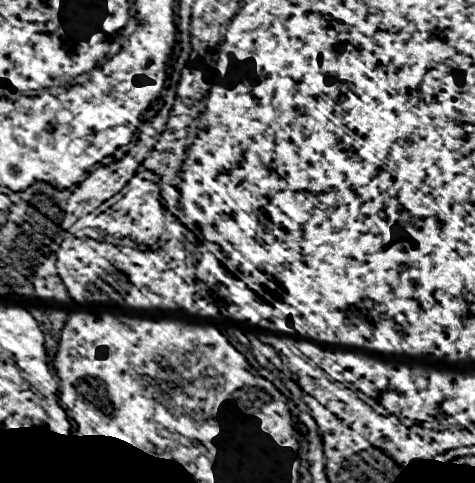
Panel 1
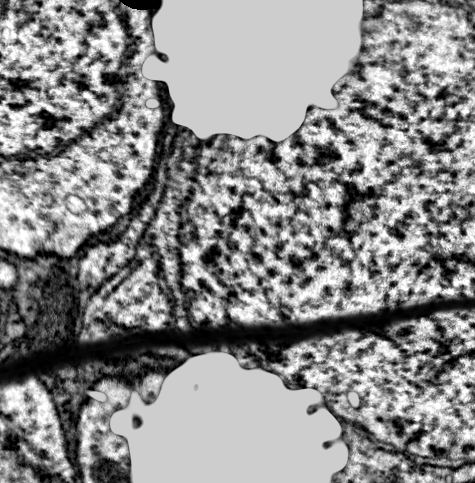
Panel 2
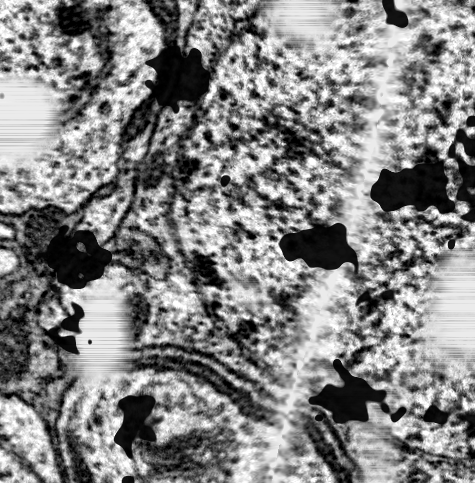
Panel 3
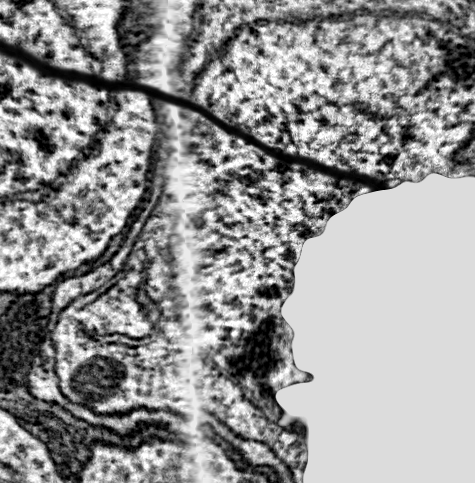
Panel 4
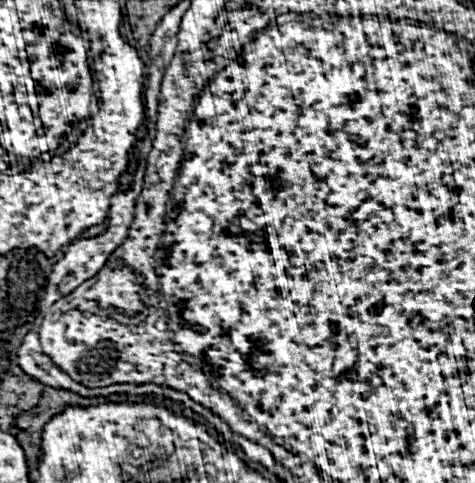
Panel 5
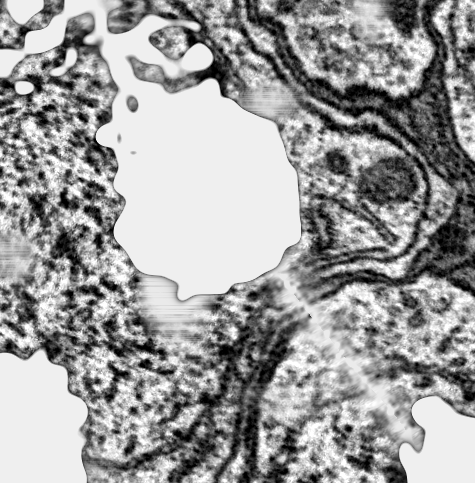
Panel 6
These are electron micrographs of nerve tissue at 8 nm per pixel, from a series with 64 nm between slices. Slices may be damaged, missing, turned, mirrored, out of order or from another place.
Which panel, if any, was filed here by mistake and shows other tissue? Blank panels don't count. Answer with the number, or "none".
none

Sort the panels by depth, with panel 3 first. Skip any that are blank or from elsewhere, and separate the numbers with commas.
3, 5, 1, 2, 4, 6

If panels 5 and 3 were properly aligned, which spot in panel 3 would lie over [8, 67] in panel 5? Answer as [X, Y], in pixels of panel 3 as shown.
[20, 41]

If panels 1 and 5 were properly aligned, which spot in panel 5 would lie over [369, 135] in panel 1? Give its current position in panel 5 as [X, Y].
[345, 206]

